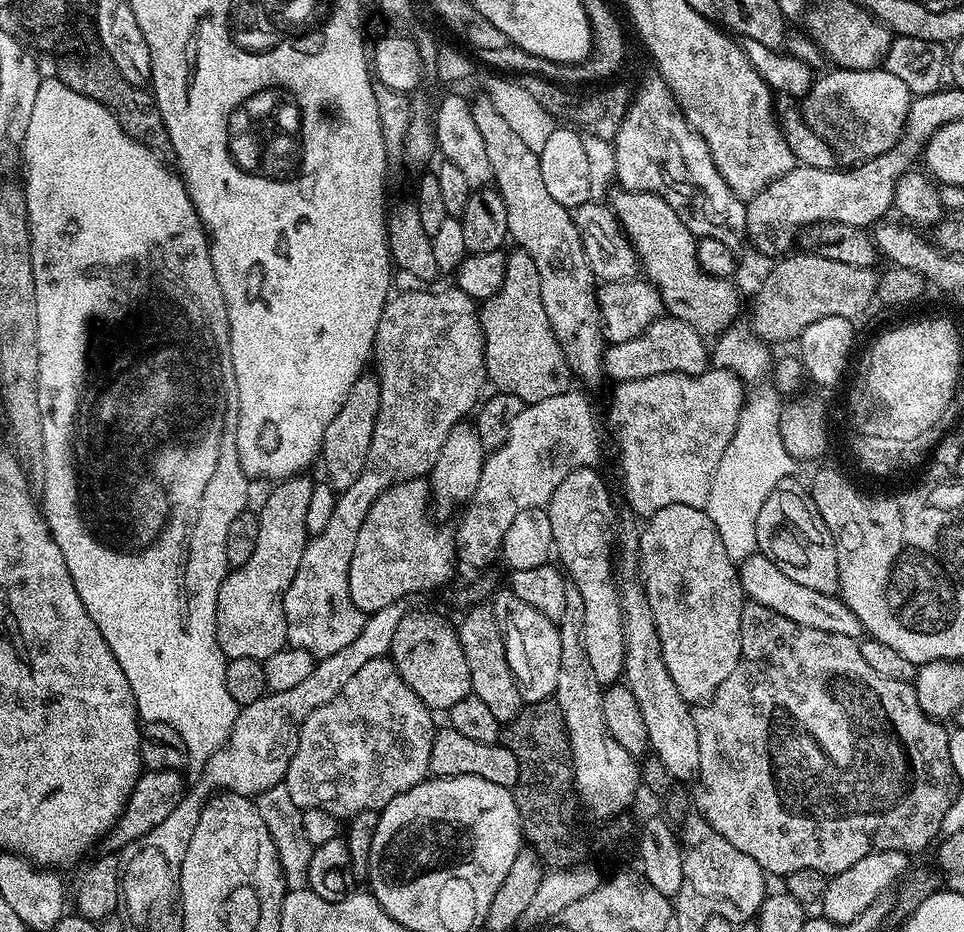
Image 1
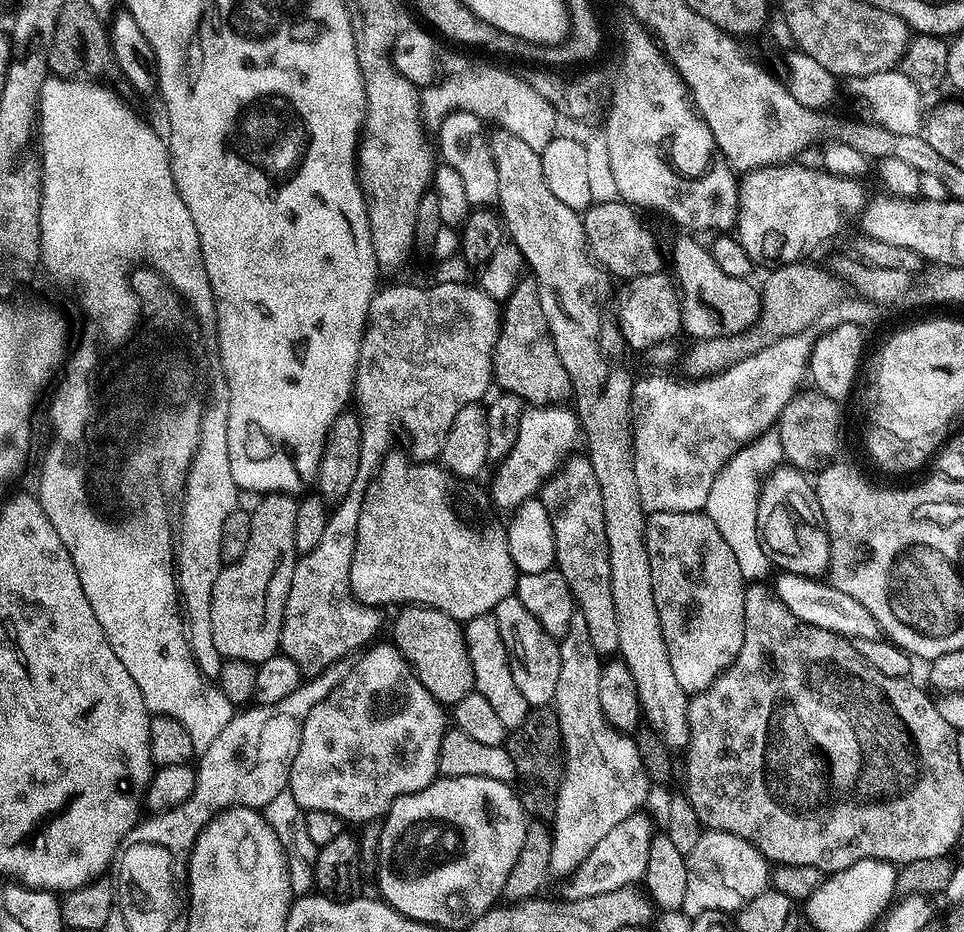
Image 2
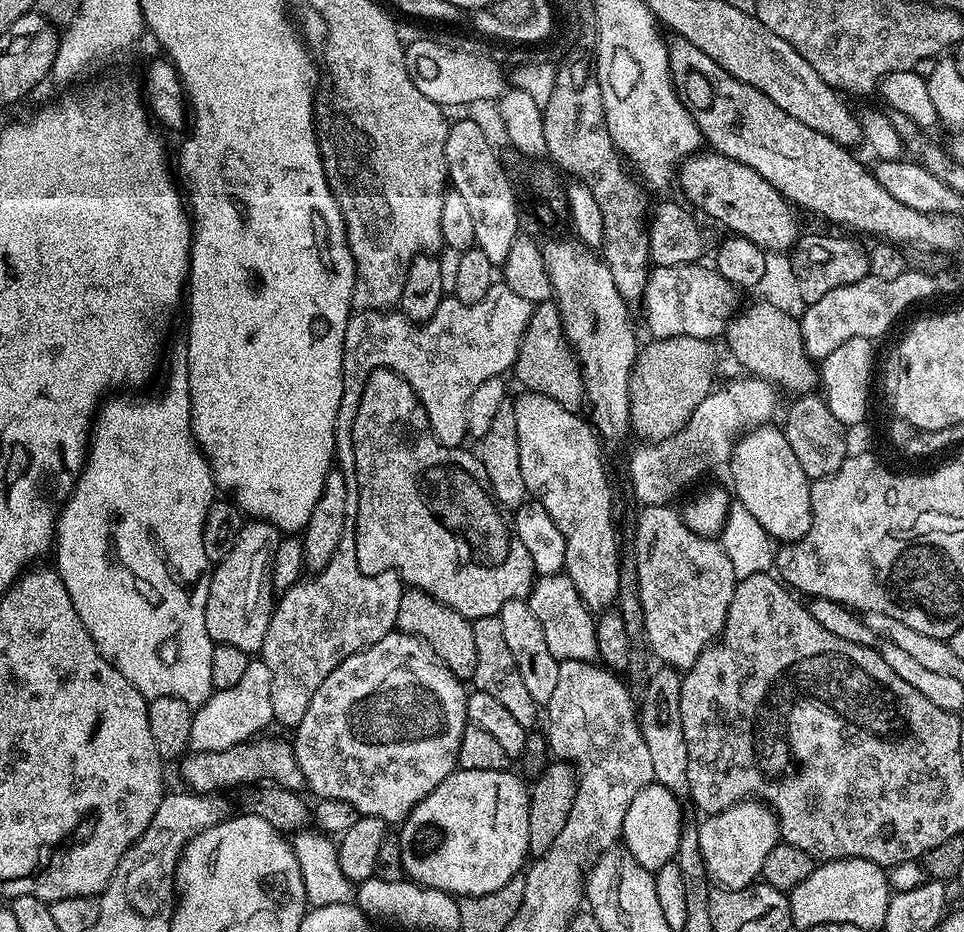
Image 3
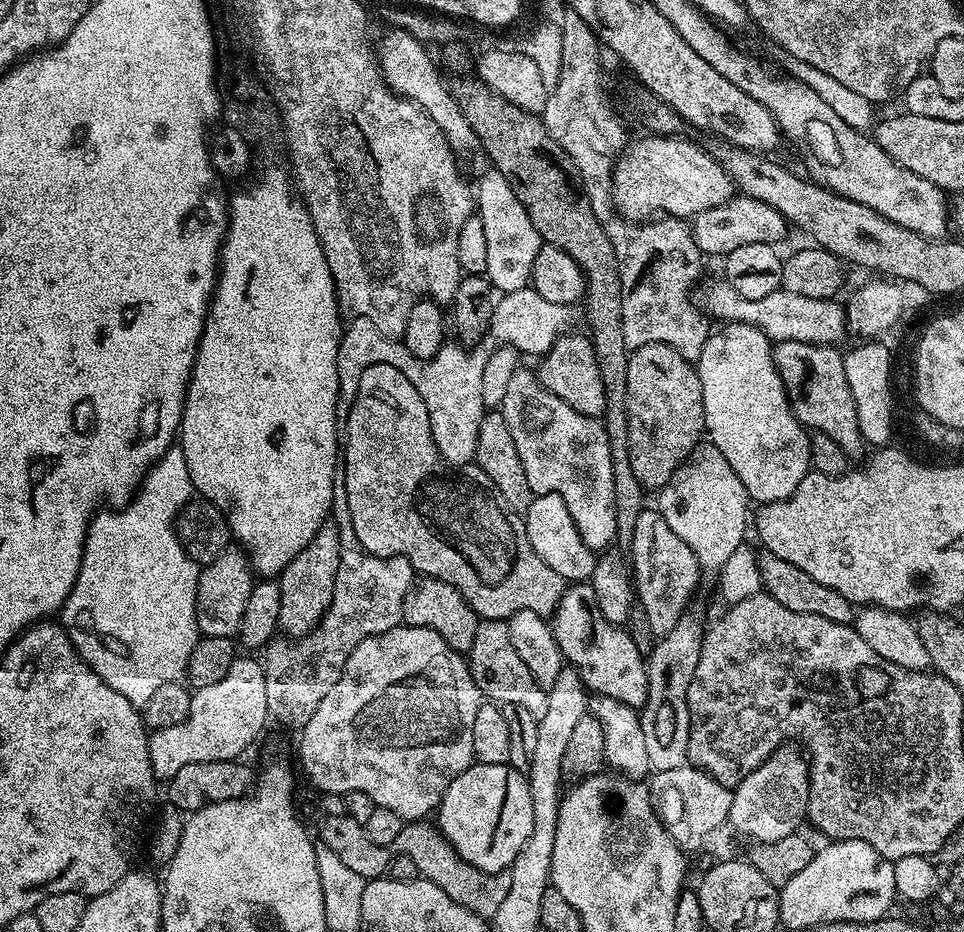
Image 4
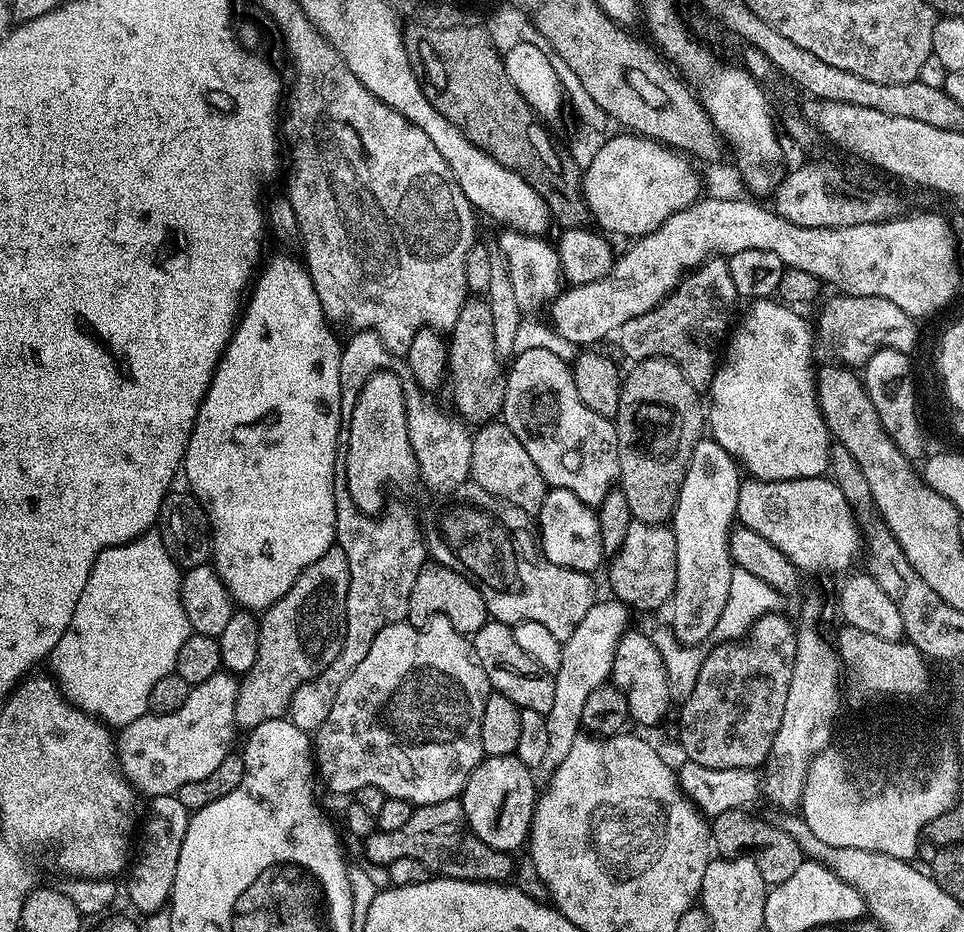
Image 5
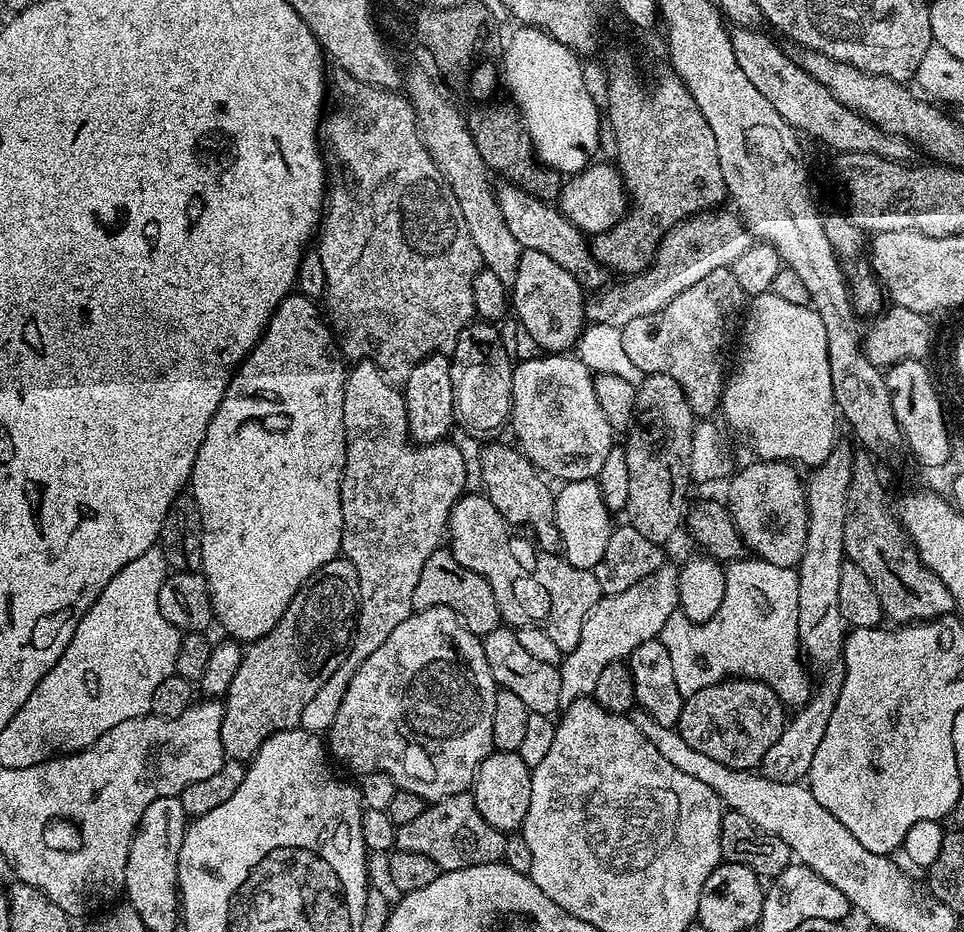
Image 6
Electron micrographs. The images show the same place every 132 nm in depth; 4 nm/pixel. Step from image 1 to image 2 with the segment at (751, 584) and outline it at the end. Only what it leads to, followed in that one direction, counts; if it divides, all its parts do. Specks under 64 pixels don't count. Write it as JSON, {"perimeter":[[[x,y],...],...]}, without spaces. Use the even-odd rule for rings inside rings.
{"perimeter":[[[786,572],[777,575],[774,591],[776,597],[802,622],[810,626],[818,626],[822,630],[830,630],[834,634],[851,638],[853,641],[858,638],[870,638],[871,640],[881,639],[882,633],[878,622],[874,622],[874,614],[862,606],[862,602],[854,602],[850,594],[842,594],[834,585],[825,582],[820,578],[811,576],[799,576],[793,572]]]}

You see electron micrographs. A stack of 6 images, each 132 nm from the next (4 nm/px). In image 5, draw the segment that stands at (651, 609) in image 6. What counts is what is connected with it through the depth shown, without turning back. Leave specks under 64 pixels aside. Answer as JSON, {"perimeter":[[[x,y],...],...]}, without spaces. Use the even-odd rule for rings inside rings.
{"perimeter":[[[597,599],[590,606],[590,610],[586,610],[586,618],[578,622],[578,630],[574,630],[574,634],[570,634],[570,638],[563,641],[562,666],[558,666],[554,674],[556,678],[554,706],[550,706],[550,710],[546,713],[550,738],[546,742],[546,758],[539,769],[541,773],[554,773],[562,758],[570,754],[570,746],[574,746],[577,736],[582,732],[580,723],[586,698],[590,698],[590,693],[612,675],[614,650],[620,637],[629,627],[630,612],[619,600],[607,599]]]}

